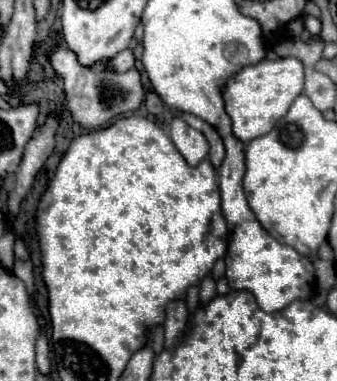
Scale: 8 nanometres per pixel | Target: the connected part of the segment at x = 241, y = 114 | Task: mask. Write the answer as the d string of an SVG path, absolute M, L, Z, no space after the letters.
M293 56L277 60L265 58L253 66L245 66L239 74L235 74L227 82L223 90L227 114L233 120L233 134L243 142L267 134L273 128L273 124L285 116L291 102L301 92L303 92L303 62L299 58Z

